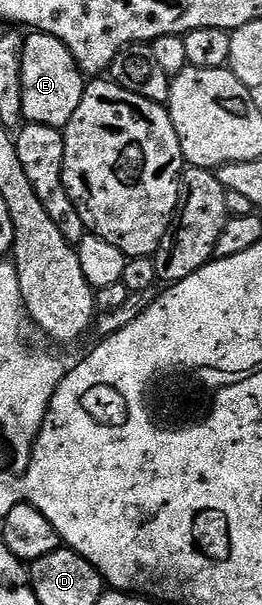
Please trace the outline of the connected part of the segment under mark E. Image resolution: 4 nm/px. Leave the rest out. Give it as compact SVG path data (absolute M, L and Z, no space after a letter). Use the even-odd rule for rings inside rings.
M34 31L26 34L21 61L22 120L32 125L44 125L63 131L81 107L85 74L73 59L69 47L48 33Z

